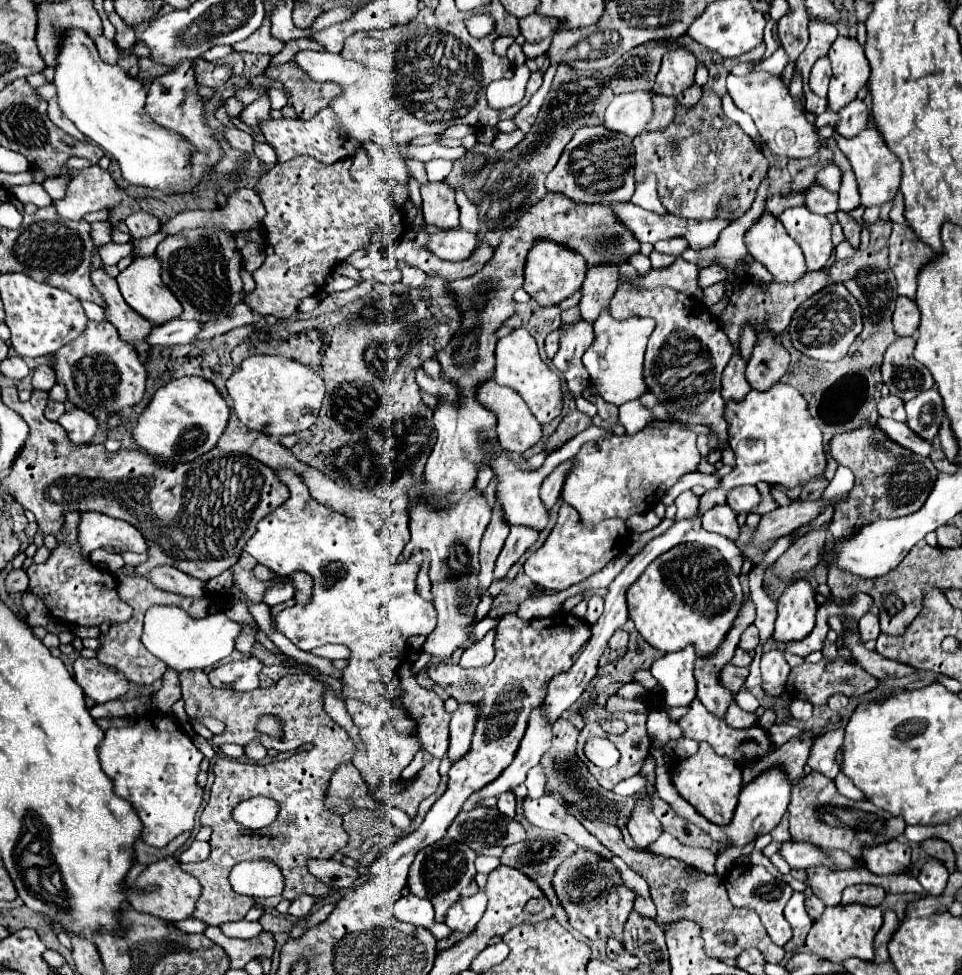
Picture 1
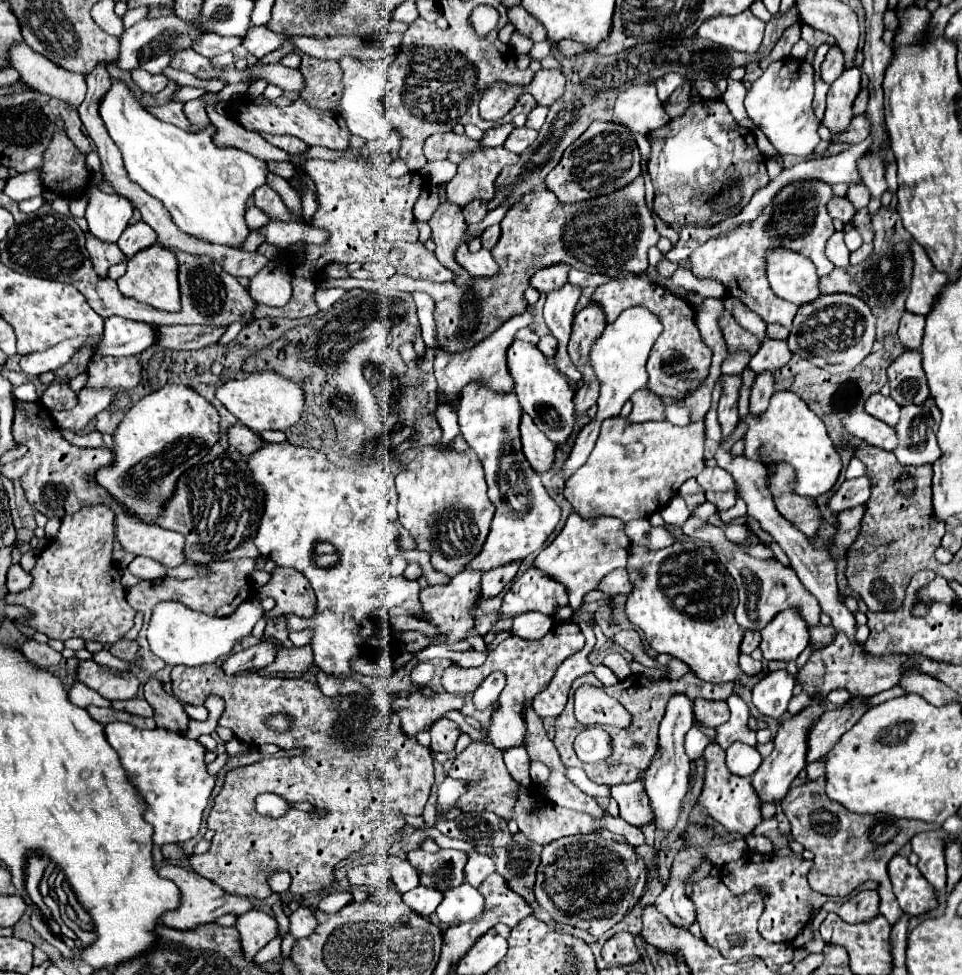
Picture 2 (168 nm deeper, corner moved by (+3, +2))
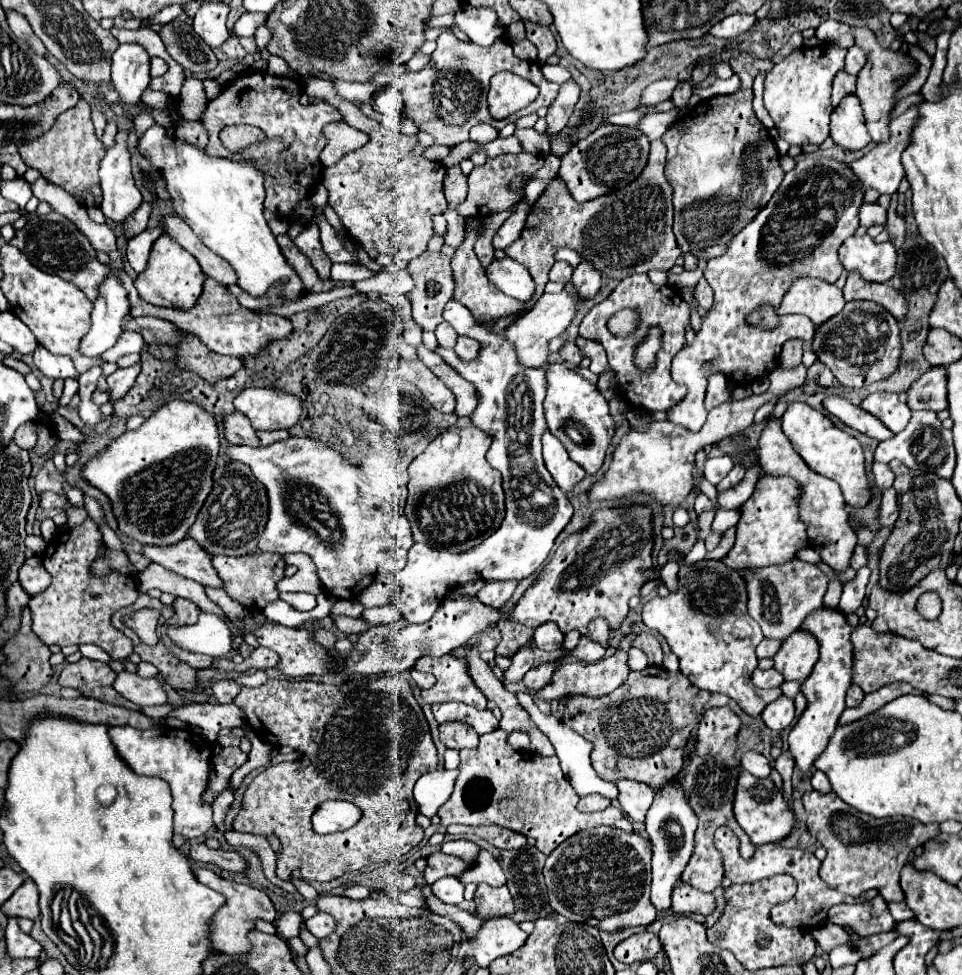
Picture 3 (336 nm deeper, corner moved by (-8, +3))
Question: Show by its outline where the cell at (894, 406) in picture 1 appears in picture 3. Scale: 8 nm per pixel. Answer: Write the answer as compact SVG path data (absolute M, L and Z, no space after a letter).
M872 393L862 401L860 407L876 415L892 433L900 433L904 425L910 421L910 409L906 403L898 399L896 393Z

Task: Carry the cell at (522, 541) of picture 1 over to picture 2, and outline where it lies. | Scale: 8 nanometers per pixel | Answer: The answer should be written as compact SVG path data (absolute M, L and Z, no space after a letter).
M513 562L509 566L501 566L483 574L481 586L479 586L479 598L493 598L499 592L503 592L503 588L515 578L517 568L519 568L519 562Z

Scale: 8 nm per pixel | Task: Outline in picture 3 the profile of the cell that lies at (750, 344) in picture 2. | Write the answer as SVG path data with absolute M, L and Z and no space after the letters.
M808 157L796 163L792 171L786 173L780 189L772 195L768 205L740 231L732 237L732 241L726 245L726 253L714 259L708 259L704 269L704 279L710 283L714 291L714 305L708 311L708 317L702 321L700 331L696 333L696 339L690 347L684 347L674 359L672 359L672 379L676 383L684 383L688 387L686 397L670 407L666 411L668 421L678 423L690 431L698 431L706 421L704 411L704 393L706 393L706 381L710 373L702 373L700 365L704 361L712 361L712 371L722 371L728 379L732 377L736 383L744 383L750 379L758 379L768 375L772 369L778 367L778 357L782 343L790 337L800 337L804 341L812 339L814 323L808 317L801 314L780 315L776 329L764 331L758 325L750 325L746 317L760 309L760 305L772 305L778 309L784 293L788 291L790 283L800 275L820 277L828 283L836 283L836 279L842 275L844 267L838 259L838 247L844 243L848 235L852 235L858 227L856 211L862 205L864 189L860 181L856 181L856 175L848 169L848 165L828 159L828 157Z

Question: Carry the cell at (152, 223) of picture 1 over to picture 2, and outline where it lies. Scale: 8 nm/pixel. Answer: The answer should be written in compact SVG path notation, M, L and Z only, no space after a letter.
M137 222L125 228L125 232L121 234L121 238L117 240L117 246L121 248L121 252L131 258L133 254L137 254L139 250L153 246L157 242L157 234L153 232L151 226L147 226L145 222Z

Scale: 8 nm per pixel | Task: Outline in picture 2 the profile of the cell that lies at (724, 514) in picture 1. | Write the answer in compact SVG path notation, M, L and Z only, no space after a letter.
M727 490L727 492L721 492L721 494L717 494L717 492L705 492L705 498L709 502L713 502L719 508L719 512L725 512L731 506L735 506L737 494L735 494L735 490Z

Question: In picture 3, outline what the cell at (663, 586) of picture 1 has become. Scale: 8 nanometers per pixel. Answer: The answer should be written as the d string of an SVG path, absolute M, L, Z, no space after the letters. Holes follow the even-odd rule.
M678 549L668 551L668 559L676 561L680 571L678 571L678 589L668 593L666 597L654 597L642 605L642 621L650 627L656 629L670 645L672 653L678 655L680 659L680 671L700 689L706 691L718 691L734 701L740 703L740 707L748 715L760 715L764 705L768 701L774 701L782 689L760 689L752 683L752 673L750 673L750 663L748 663L748 643L750 643L750 629L758 629L758 623L752 621L746 613L746 583L740 577L738 571L730 569L722 559L702 559L694 565L686 563L686 553ZM744 623L744 633L740 635L740 627ZM738 649L738 655L736 655Z

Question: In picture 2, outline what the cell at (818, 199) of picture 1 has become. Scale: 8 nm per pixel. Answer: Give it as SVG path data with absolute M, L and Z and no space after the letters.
M833 198L829 202L829 214L831 214L831 218L841 220L843 224L849 224L853 220L853 216L857 214L857 210L849 202L849 198Z

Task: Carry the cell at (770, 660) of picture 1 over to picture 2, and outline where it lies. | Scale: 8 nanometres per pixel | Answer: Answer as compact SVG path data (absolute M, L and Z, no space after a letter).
M777 670L767 674L755 688L753 688L753 704L755 708L769 718L781 718L787 710L787 704L793 696L795 680L785 672Z

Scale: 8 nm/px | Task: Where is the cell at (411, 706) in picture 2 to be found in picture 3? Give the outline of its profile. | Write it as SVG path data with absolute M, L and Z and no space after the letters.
M450 655L422 657L420 661L416 661L414 669L432 673L436 677L436 685L430 691L422 691L422 699L426 703L432 705L442 701L460 701L476 709L486 709L488 701L468 677L466 661L454 659Z

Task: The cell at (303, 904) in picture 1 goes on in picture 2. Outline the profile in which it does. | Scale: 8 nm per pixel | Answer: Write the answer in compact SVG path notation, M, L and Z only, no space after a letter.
M301 906L299 910L295 910L291 916L291 926L289 926L289 932L295 936L295 938L305 938L309 936L315 928L317 928L317 920L315 920L315 914L313 910Z

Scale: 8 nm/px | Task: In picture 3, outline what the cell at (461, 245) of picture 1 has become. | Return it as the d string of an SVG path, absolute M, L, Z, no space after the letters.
M510 257L494 259L484 271L486 271L486 277L490 279L490 283L496 289L500 289L502 293L506 293L522 303L530 301L530 297L534 293L532 277L526 271L526 267L520 265L518 261L510 259Z

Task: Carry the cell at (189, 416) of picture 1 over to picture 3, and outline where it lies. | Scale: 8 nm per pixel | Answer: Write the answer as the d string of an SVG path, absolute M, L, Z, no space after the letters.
M174 399L158 407L138 429L120 435L104 453L86 465L82 475L110 497L118 525L128 537L144 545L172 545L188 535L204 497L208 497L212 489L212 471L216 467L218 449L220 435L216 417L194 401Z

